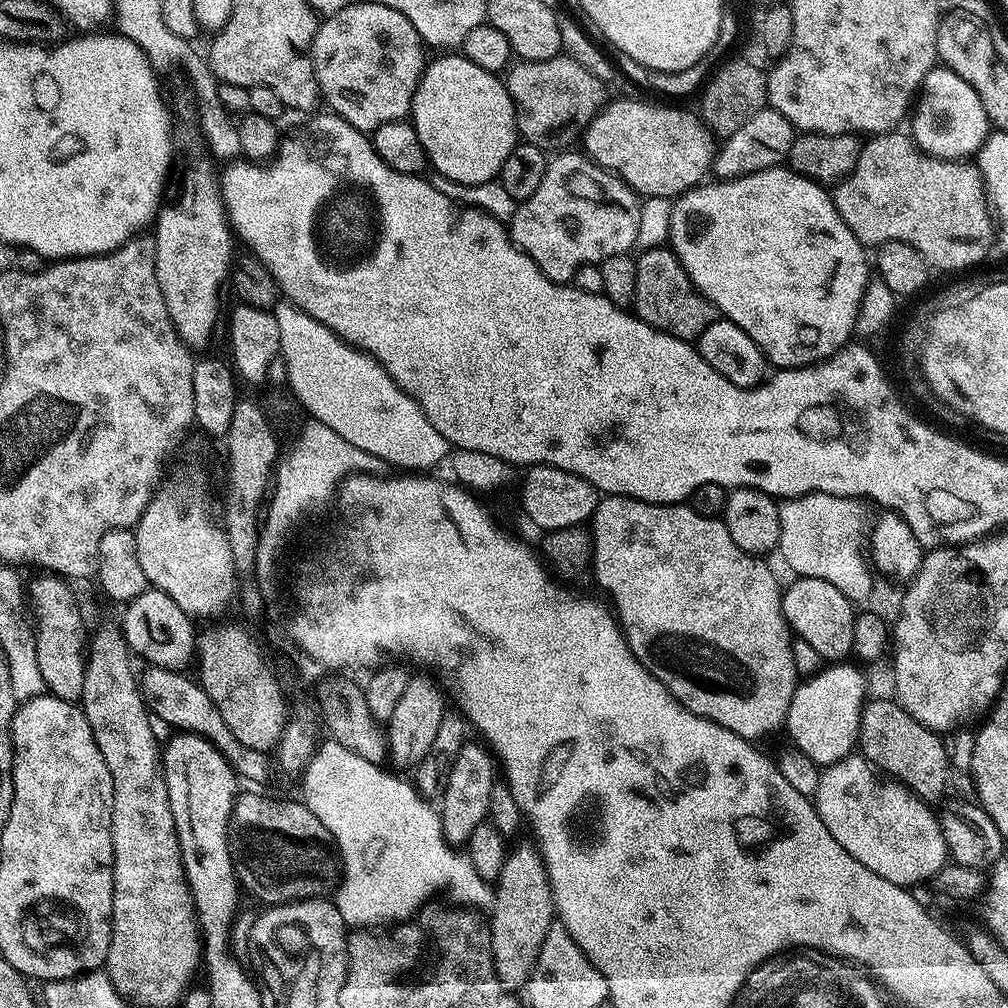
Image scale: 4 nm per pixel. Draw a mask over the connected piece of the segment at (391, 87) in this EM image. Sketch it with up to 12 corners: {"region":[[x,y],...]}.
{"region":[[382,2],[317,27],[323,103],[371,134],[405,119],[426,67]]}

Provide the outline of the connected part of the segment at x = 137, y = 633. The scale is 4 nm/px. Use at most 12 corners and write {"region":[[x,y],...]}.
{"region":[[164,592],[127,601],[124,641],[153,668],[194,658],[197,635]]}

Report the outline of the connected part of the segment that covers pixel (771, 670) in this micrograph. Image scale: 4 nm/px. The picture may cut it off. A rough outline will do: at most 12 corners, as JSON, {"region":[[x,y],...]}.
{"region":[[605,495],[591,575],[641,666],[744,740],[798,677],[723,519]]}

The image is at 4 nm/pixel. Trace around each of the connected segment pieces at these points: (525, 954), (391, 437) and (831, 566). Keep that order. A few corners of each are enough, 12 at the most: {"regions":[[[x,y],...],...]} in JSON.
{"regions":[[[539,847],[504,858],[492,961],[509,990],[532,977],[554,922]],[[274,305],[280,355],[311,419],[393,469],[450,445],[383,366]],[[861,499],[780,504],[779,556],[853,604],[874,592]]]}

